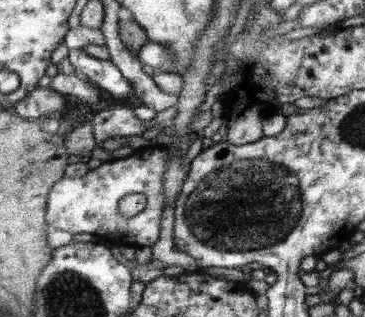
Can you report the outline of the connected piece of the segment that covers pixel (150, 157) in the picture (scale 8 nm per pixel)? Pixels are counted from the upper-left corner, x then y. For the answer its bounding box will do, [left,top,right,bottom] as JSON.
[45,146,169,248]

